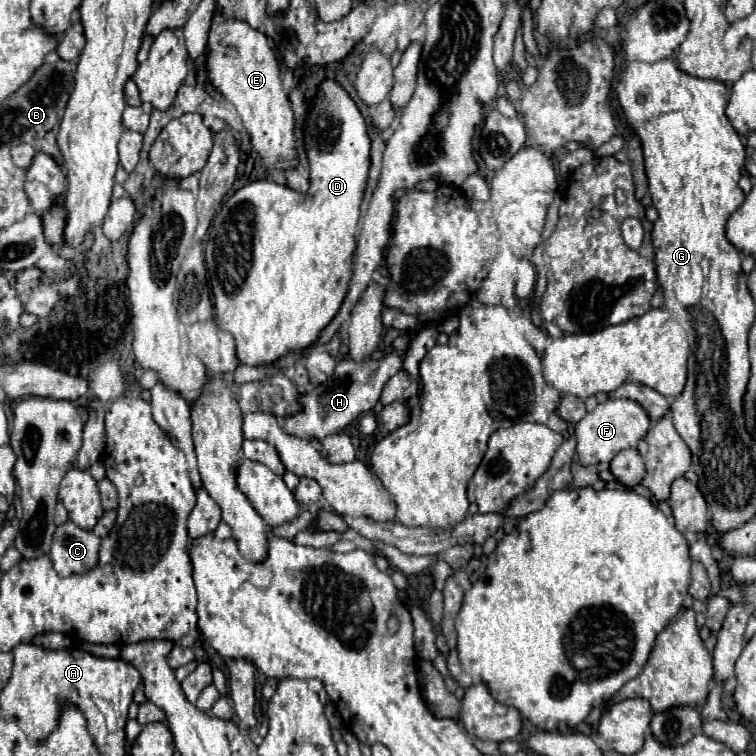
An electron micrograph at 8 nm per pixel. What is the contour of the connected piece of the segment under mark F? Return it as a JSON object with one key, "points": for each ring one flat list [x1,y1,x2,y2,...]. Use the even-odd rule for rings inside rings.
{"points":[[613,400,597,404,593,412,587,412,583,420,575,424,577,438,577,462,581,466,591,466,599,462,611,462,613,456,625,448,637,448,637,442,645,438,651,420,647,412,633,400]]}

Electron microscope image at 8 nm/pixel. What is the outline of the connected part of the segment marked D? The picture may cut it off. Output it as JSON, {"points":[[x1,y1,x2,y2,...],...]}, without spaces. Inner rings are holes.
{"points":[[325,80,321,84,319,94,313,100,313,108,311,108,309,114,311,116,305,120,305,150,307,150,309,172,311,172,309,196,297,196,295,190,281,186,277,182,271,182,271,180,251,182,251,184,243,186,241,190,237,190,221,206,219,214,211,222,209,242,205,246,205,264,207,264,207,272,209,272,209,280,211,280,213,298,215,298,215,320,223,330,233,334,233,338,237,342,237,358,239,358,241,364,247,364,247,366,263,366,267,362,275,362,275,358,283,358,283,354,287,354,287,350,303,350,303,346,311,346,311,342,315,342,315,338,319,336,319,330,323,330,323,326,327,326,327,322,331,322,331,318,335,318,335,314,339,312,339,306,341,306,341,302,347,294,347,286,349,286,349,280,351,280,353,250,355,250,355,228,357,228,363,192,365,192,365,184,367,184,371,142,369,142,369,136,367,136,365,120,363,120,361,112,357,110,355,102,333,80]]}

